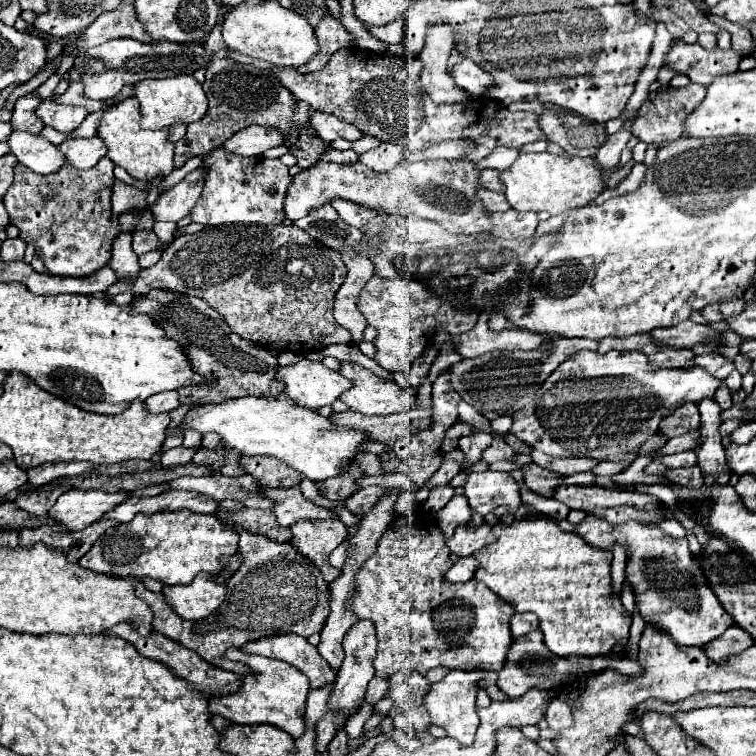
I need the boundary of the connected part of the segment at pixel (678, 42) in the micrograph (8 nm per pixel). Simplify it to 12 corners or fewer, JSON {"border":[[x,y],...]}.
{"border":[[673,39],[665,61],[675,73],[709,86],[735,73],[741,55]]}

